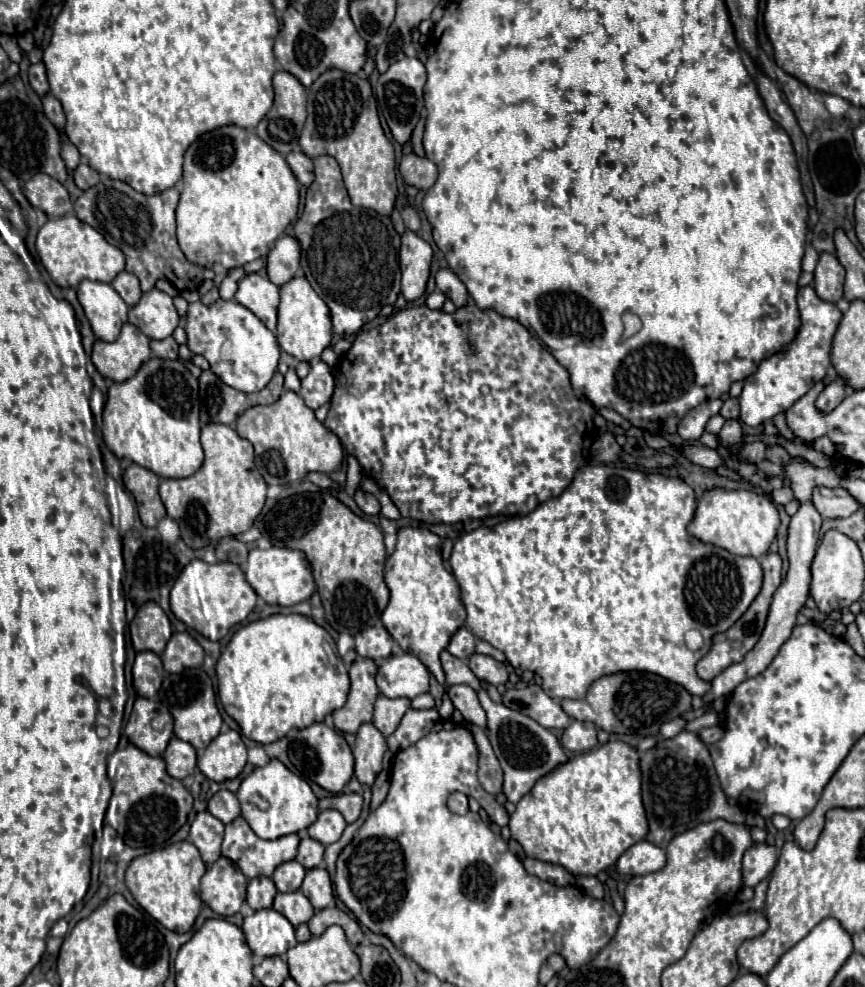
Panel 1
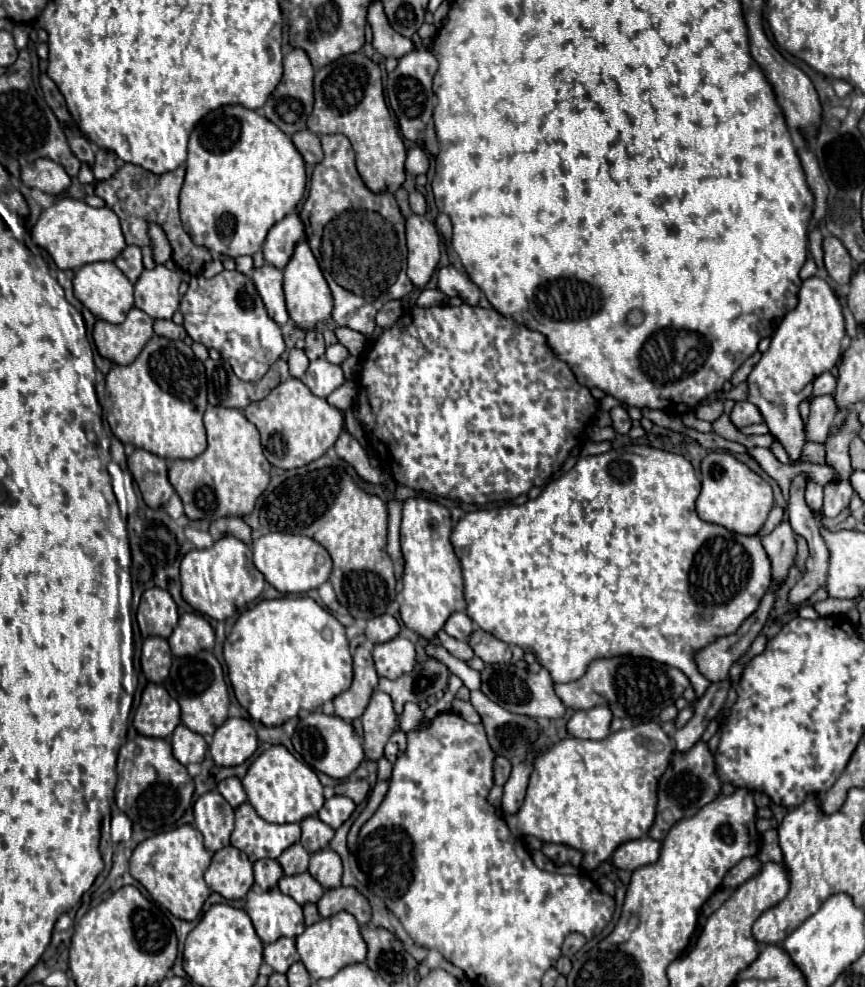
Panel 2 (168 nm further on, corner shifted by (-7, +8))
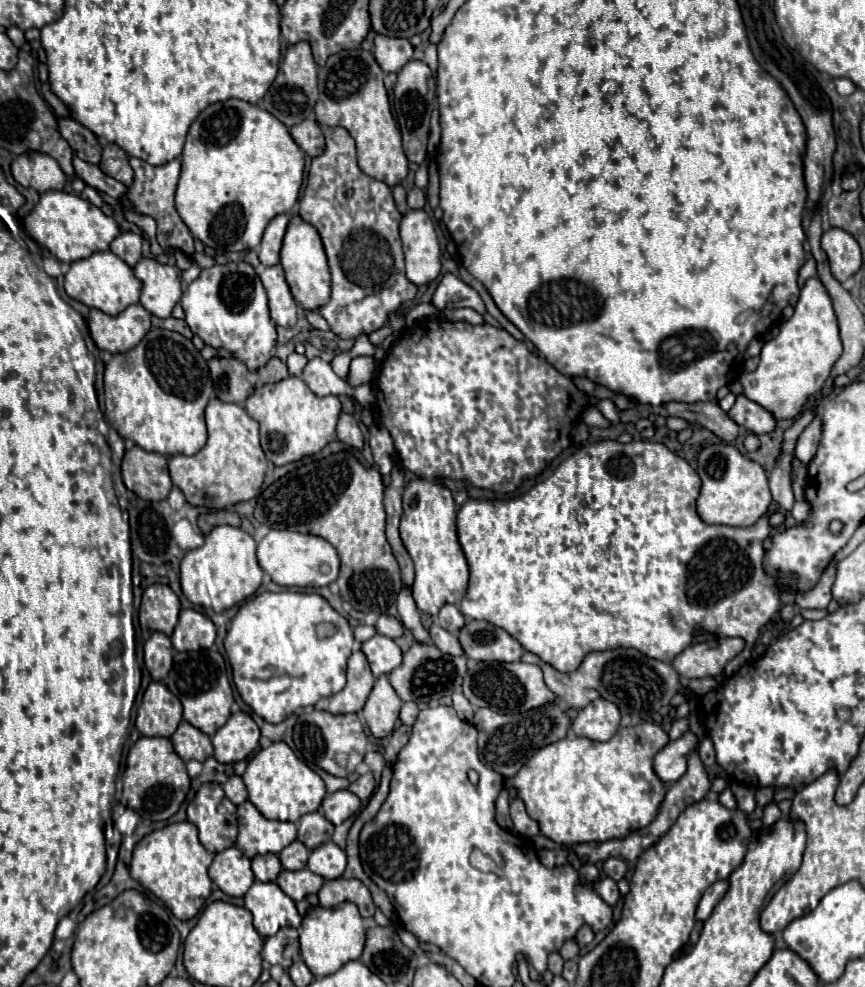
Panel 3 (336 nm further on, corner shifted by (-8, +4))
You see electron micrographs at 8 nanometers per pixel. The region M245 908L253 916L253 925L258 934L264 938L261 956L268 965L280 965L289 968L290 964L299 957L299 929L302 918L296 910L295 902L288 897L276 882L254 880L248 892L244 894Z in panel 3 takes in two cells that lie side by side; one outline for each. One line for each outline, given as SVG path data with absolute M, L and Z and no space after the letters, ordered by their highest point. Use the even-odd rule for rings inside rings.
M254 880L243 900L245 908L252 913L256 931L264 939L276 935L282 927L294 927L297 930L301 925L302 918L295 902L276 882Z
M294 927L280 928L276 935L264 939L261 956L268 967L280 965L289 968L299 957L299 931Z

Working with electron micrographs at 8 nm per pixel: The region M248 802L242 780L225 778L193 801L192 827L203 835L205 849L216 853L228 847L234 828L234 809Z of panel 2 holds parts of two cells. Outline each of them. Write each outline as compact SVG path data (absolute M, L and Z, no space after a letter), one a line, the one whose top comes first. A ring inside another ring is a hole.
M236 776L221 780L218 784L214 785L214 788L225 798L225 801L227 801L233 809L242 806L242 803L248 802L242 780Z
M212 788L194 800L191 807L194 816L192 827L203 835L205 849L215 854L228 847L234 828L234 809L225 798Z

